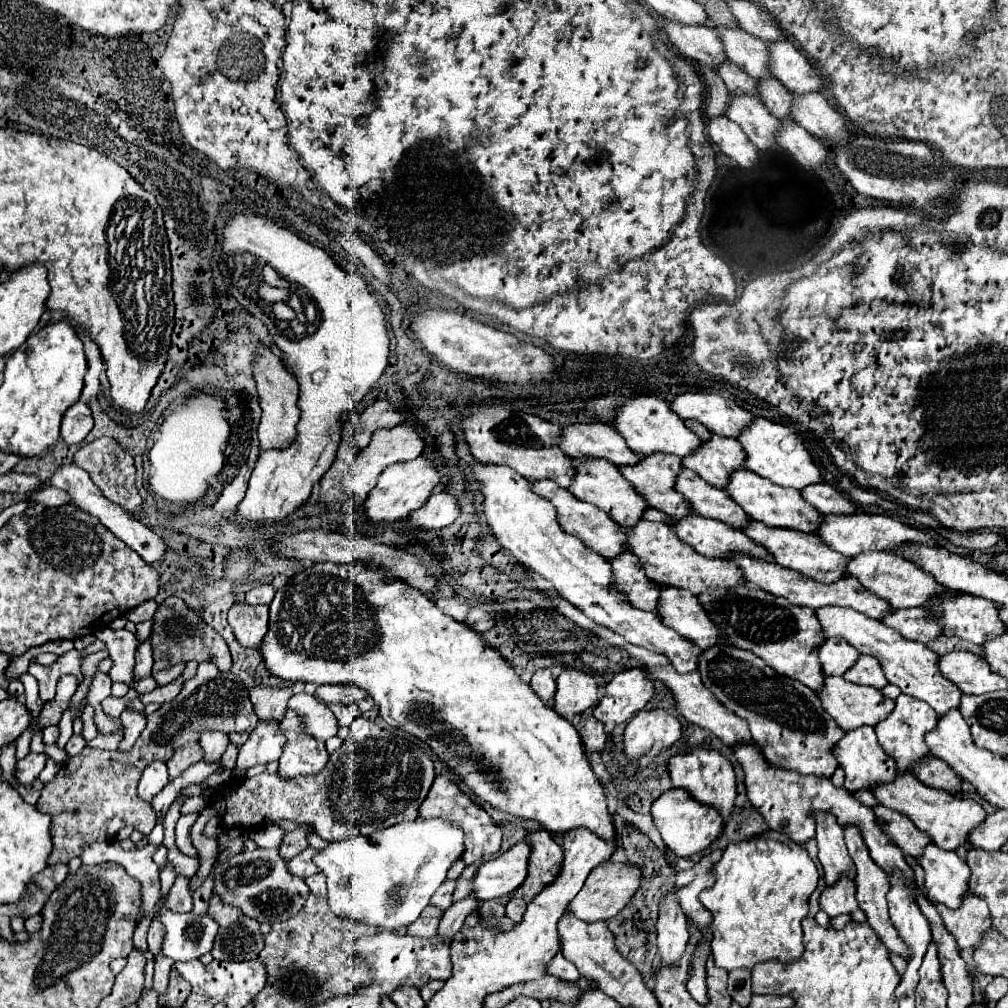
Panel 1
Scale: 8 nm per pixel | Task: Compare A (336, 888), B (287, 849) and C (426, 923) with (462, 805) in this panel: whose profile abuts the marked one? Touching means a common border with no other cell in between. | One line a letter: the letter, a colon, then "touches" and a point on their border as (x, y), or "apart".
A: touches (449, 822)
B: apart
C: apart

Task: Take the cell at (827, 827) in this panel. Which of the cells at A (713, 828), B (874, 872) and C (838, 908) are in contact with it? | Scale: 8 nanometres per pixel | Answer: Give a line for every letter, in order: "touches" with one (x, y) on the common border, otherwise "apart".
A: apart
B: touches (849, 853)
C: touches (840, 881)

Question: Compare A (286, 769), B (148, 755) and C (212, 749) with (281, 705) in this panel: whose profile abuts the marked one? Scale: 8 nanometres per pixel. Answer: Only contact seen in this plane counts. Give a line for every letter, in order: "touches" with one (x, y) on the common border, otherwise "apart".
A: touches (284, 717)
B: touches (252, 705)
C: apart

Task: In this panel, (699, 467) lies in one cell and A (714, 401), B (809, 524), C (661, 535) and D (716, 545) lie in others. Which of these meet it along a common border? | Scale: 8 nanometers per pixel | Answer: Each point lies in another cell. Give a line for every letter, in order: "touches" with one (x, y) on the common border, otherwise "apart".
A: touches (723, 435)
B: touches (729, 475)
C: apart
D: apart

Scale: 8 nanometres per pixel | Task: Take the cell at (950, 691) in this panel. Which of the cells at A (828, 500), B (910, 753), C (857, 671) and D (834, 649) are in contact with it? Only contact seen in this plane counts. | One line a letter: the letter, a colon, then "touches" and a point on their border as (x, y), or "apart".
A: apart
B: touches (922, 700)
C: touches (878, 664)
D: touches (845, 641)

